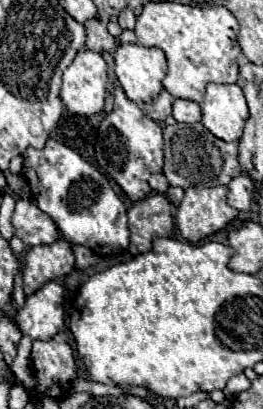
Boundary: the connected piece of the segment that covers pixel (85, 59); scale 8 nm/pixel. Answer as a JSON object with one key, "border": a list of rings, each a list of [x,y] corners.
{"border":[[[79,50],[63,72],[61,100],[79,116],[93,116],[103,110],[107,94],[107,64],[99,52]]]}

